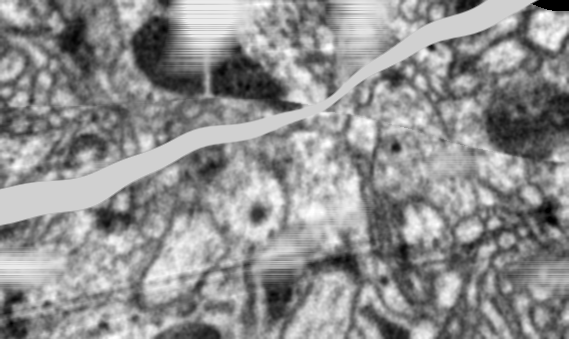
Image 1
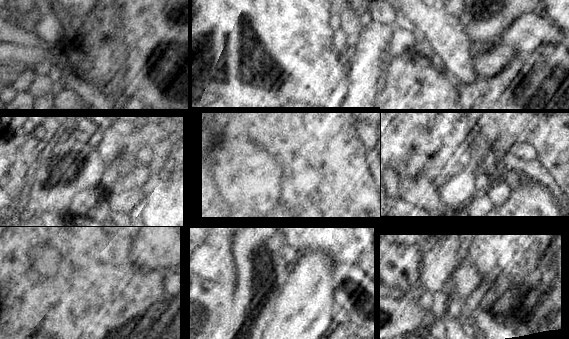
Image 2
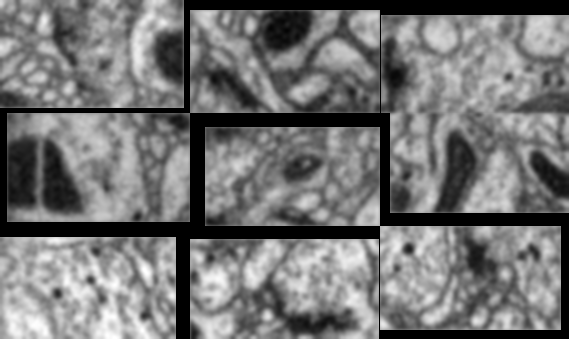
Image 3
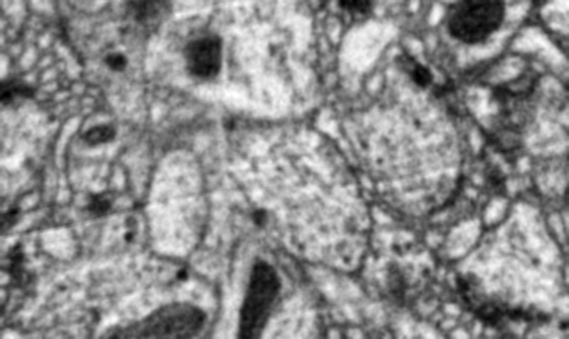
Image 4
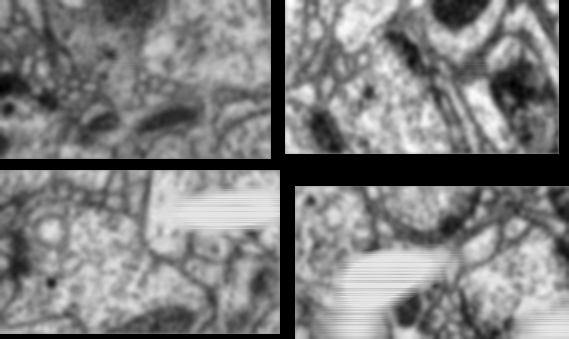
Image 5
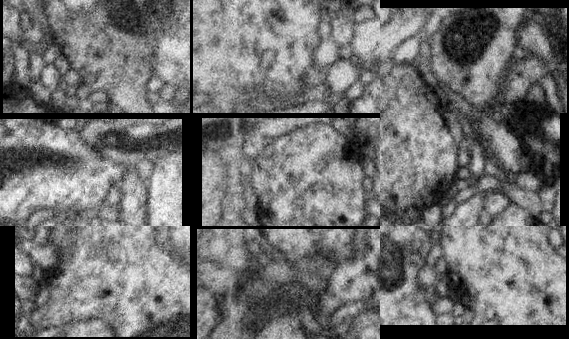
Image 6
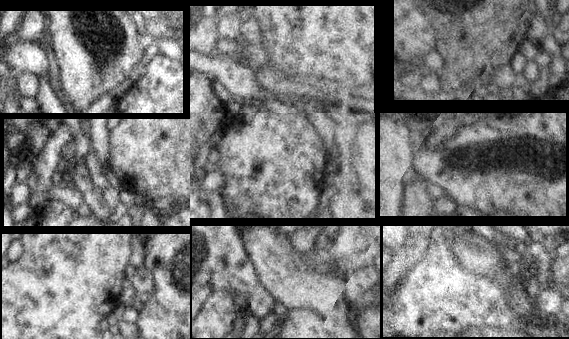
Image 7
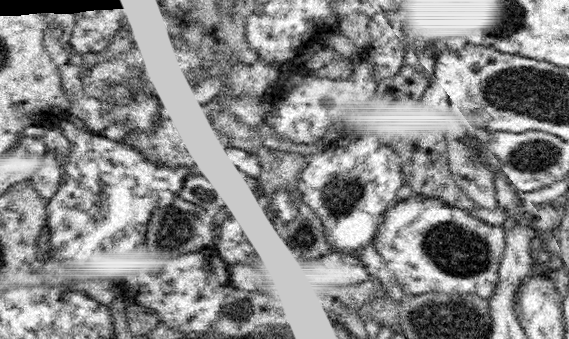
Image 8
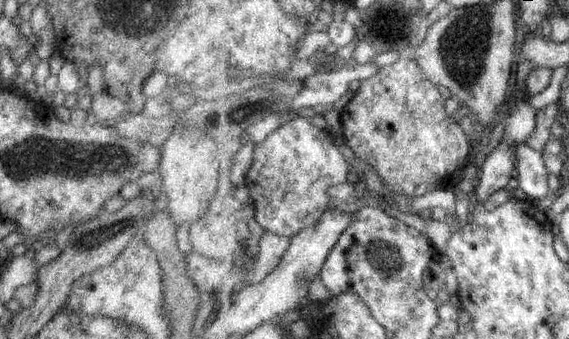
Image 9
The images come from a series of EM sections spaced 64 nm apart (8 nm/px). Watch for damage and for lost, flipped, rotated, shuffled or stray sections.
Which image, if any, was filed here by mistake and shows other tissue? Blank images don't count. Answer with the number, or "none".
8

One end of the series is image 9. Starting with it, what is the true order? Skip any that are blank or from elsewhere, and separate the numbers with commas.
9, 7, 6, 5, 4, 3, 2, 1

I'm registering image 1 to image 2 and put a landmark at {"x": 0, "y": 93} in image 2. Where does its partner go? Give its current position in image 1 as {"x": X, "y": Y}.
{"x": 0, "y": 90}

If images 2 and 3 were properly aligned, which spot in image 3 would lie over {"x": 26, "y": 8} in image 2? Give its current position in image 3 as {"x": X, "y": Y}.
{"x": 28, "y": 0}

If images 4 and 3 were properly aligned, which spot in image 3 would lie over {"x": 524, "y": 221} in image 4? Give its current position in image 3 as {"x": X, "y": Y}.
{"x": 510, "y": 324}

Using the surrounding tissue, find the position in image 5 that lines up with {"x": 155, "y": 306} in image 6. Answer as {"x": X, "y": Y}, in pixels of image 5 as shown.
{"x": 135, "y": 303}

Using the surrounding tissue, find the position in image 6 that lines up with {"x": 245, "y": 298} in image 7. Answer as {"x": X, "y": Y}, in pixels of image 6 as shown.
{"x": 338, "y": 313}

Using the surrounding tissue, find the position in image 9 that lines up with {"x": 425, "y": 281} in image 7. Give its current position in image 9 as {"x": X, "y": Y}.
{"x": 144, "y": 272}

